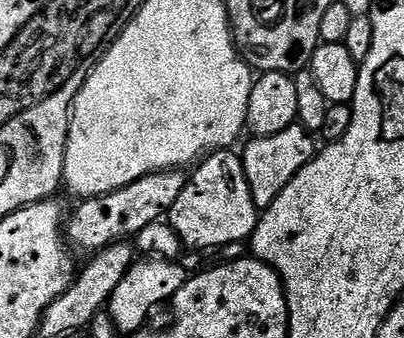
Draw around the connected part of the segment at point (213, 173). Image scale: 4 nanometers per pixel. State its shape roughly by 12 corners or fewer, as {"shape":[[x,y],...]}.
{"shape":[[211,152],[166,216],[185,248],[251,240],[243,158]]}

